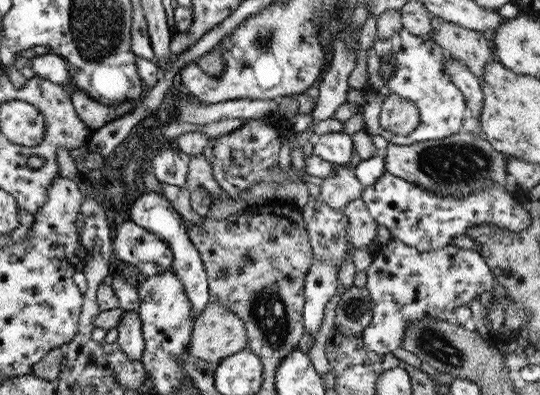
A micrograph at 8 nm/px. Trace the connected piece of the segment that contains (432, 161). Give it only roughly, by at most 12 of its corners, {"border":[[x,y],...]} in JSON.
{"border":[[460,131],[387,146],[385,170],[462,199],[505,187],[507,157]]}

